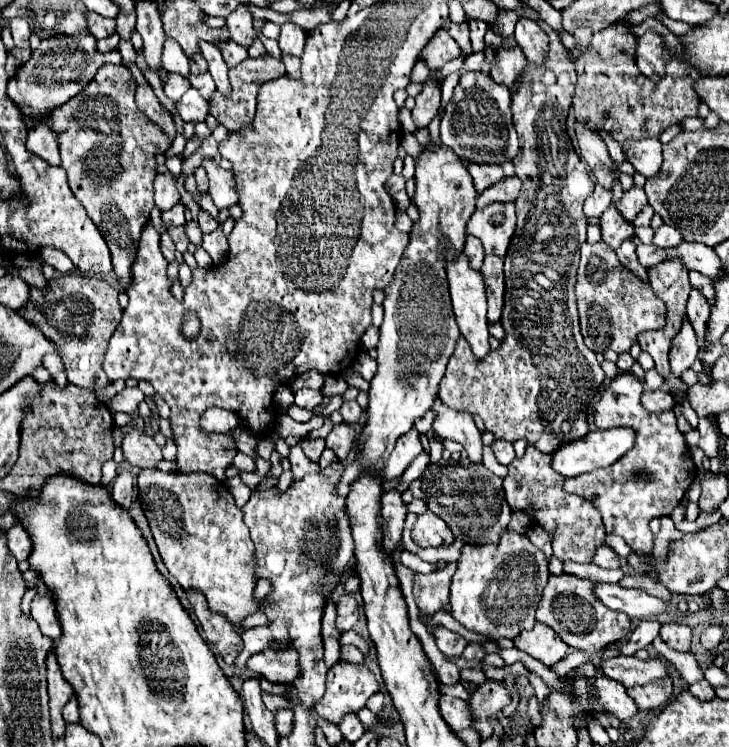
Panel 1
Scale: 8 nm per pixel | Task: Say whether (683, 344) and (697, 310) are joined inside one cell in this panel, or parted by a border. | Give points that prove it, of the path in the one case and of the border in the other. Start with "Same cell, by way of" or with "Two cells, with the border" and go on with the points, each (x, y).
Two cells, with the border (686, 315), (688, 316), (688, 319), (690, 320), (692, 327), (694, 327), (694, 329), (696, 330), (697, 343), (699, 344)

